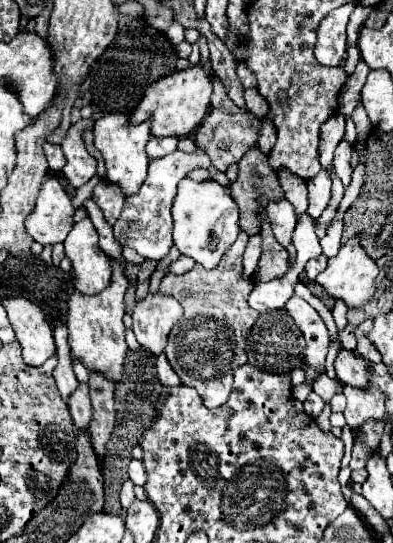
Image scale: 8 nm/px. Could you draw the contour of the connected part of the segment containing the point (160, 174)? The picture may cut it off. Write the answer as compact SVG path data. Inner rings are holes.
M196 148L192 154L184 154L180 150L174 150L174 154L168 154L168 158L162 158L160 162L150 162L148 176L140 186L140 192L132 198L126 198L124 210L120 218L114 224L114 236L122 246L134 248L142 258L162 260L170 246L172 246L172 200L176 196L178 182L194 168L210 168L210 158L204 150ZM162 240L162 242L156 242Z

